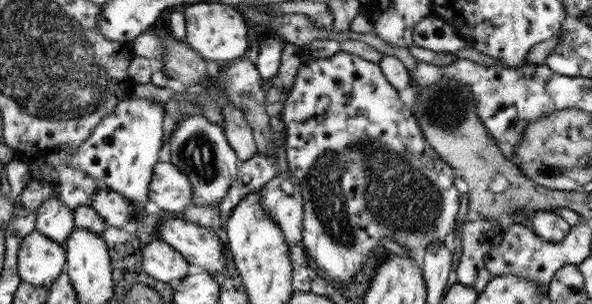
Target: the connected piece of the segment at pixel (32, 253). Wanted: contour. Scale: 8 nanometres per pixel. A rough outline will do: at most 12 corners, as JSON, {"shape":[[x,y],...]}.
{"shape":[[36,230],[17,253],[19,278],[51,287],[66,249]]}

